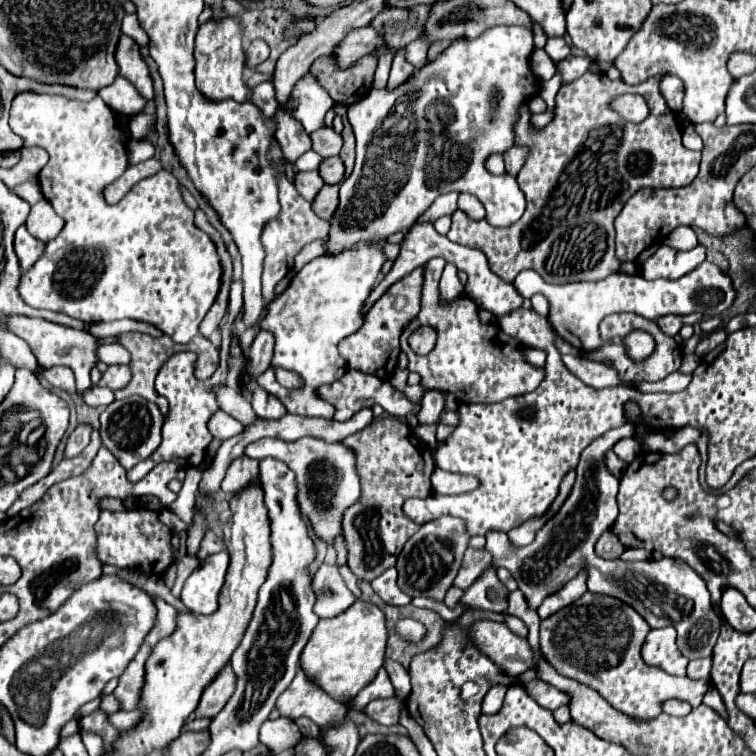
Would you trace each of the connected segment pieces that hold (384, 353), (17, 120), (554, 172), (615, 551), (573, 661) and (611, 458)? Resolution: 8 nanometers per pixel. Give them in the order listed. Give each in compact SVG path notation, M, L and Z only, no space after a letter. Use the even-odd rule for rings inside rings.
M422 267L412 271L408 277L400 279L400 283L394 283L368 311L364 317L362 327L354 334L346 337L338 344L340 354L345 358L349 369L358 369L370 375L378 375L382 379L388 377L388 367L390 375L396 367L398 353L400 353L400 333L402 327L414 319L420 311L420 291L422 291ZM386 305L386 311L382 309Z
M20 93L16 95L16 99L12 101L12 109L10 109L10 127L16 135L20 135L24 139L24 147L32 147L32 145L38 145L42 149L48 151L50 155L50 161L46 163L46 167L40 171L38 175L38 183L42 187L42 193L44 197L50 201L50 205L54 207L54 211L64 219L64 229L58 233L58 237L54 237L52 241L46 243L46 249L44 249L44 255L28 269L22 273L20 277L20 283L18 283L18 293L20 297L24 299L24 303L28 303L30 307L36 307L36 309L50 309L50 311L60 311L60 313L66 313L74 319L80 319L84 323L98 323L98 321L114 321L114 319L136 319L136 321L146 321L154 327L158 327L162 333L166 333L168 337L172 337L174 343L188 343L194 335L198 335L198 325L200 321L204 319L206 311L212 307L214 299L216 299L216 293L220 289L220 275L222 275L222 269L220 269L220 261L218 261L218 255L216 255L216 247L214 243L210 241L210 237L200 231L196 225L194 225L194 211L182 201L182 195L180 195L180 187L178 187L178 181L172 173L168 171L158 171L156 175L148 177L148 179L142 179L138 185L134 185L128 195L116 203L116 205L110 205L106 203L104 199L104 187L108 187L112 181L118 179L118 175L124 173L124 169L128 167L128 159L126 159L126 137L124 133L118 129L116 125L116 119L114 119L114 113L112 109L96 95L90 103L80 103L80 101L72 101L72 99L66 99L66 97L56 97L56 95L36 95L36 93Z
M588 71L588 73L584 73L580 79L576 79L576 81L572 81L572 83L568 83L568 85L564 85L564 87L560 87L560 91L558 91L558 95L556 95L556 115L554 115L554 119L552 119L546 127L542 127L542 129L532 127L530 117L532 117L532 113L528 111L528 105L524 103L524 105L520 107L520 111L518 111L518 121L516 121L516 125L514 125L514 145L528 149L528 157L526 157L526 161L524 161L524 165L522 165L522 169L520 169L520 173L518 173L518 177L516 177L518 183L520 183L520 189L522 189L524 195L526 195L526 211L524 211L524 215L520 217L520 221L516 221L516 223L510 225L510 227L500 227L500 229L496 229L496 227L488 225L484 219L482 219L482 221L472 221L470 217L466 217L464 211L458 209L458 211L452 215L452 227L450 227L450 231L448 231L448 239L454 241L454 243L460 243L460 245L468 245L468 247L480 249L480 251L488 257L490 269L492 269L498 277L502 277L504 281L508 281L508 283L512 283L514 277L516 277L522 269L534 269L534 271L538 271L538 273L544 277L544 281L548 281L548 283L598 281L598 279L604 279L604 277L616 273L622 263L620 263L620 261L616 259L616 255L614 255L614 219L616 219L616 215L622 211L622 205L630 199L630 195L634 195L634 193L636 193L638 189L642 189L642 187L686 187L686 185L690 185L690 183L694 181L694 177L698 175L700 153L688 151L688 149L682 147L682 141L680 141L682 133L680 133L678 123L676 123L676 115L674 115L674 111L670 111L670 107L666 105L664 97L660 95L660 91L658 91L658 79L656 79L656 77L652 77L652 79L644 81L644 83L640 83L640 85L626 85L626 83L620 81L620 79L610 81L604 73L592 73L592 71ZM622 93L640 93L640 95L648 101L650 115L644 119L644 123L628 123L628 121L624 121L622 117L618 117L618 115L608 107L608 103L610 103L616 95L622 95Z
M606 531L604 539L598 539L598 543L596 543L596 555L604 557L604 559L618 559L622 551L624 551L622 545L618 543L618 539L614 539L610 535L610 531Z
M584 593L578 601L572 605L560 609L558 613L542 619L540 623L540 649L544 659L564 677L578 679L578 683L584 683L598 691L612 707L620 709L626 715L634 715L640 719L650 719L660 715L660 707L666 699L684 699L692 703L692 707L698 707L704 697L704 679L690 679L690 677L674 677L668 675L662 669L650 667L644 663L640 649L648 635L650 627L644 623L644 619L628 607L624 601L610 597L610 595L596 595L596 593Z
M608 451L608 453L606 453L606 467L608 467L616 477L622 477L622 473L624 473L624 469L626 469L626 463L620 461L620 459L614 455L614 451Z

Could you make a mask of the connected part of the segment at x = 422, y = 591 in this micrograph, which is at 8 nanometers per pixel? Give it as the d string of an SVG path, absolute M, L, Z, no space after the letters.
M440 517L432 523L424 523L420 531L406 541L404 549L398 555L398 587L410 597L424 595L442 603L446 591L452 587L452 581L460 569L460 561L468 547L468 539L470 537L466 535L466 527L460 519Z

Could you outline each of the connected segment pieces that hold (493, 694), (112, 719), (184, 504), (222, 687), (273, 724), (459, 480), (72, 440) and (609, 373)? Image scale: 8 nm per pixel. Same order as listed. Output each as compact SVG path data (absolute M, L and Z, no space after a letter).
M492 685L482 702L482 714L494 715L502 707L506 695L506 685Z
M118 711L108 715L109 722L120 730L128 730L134 727L140 721L141 713L139 711Z
M197 466L188 467L182 489L177 494L176 503L172 505L172 511L180 519L185 519L187 525L192 522L193 507L201 478L202 473Z
M224 667L220 671L220 675L208 685L208 691L202 693L202 699L196 707L196 719L212 719L214 715L218 715L218 711L226 705L226 701L232 697L234 693L234 685L236 685L236 675L232 671L232 667Z
M278 717L276 721L264 721L260 727L260 739L266 739L266 748L274 754L293 748L302 738L298 726L290 718Z
M434 469L432 473L432 489L436 493L466 493L470 489L478 487L478 479L468 477L468 475L454 475L454 473L446 473L442 469Z
M78 425L70 435L68 435L68 441L66 441L66 449L64 449L64 459L72 459L76 455L80 455L80 451L88 445L90 441L90 433L92 433L92 427L90 425Z
M564 355L562 361L570 369L570 373L574 373L580 381L595 389L616 386L620 383L618 373L612 367L588 361L584 357L574 357L574 355Z

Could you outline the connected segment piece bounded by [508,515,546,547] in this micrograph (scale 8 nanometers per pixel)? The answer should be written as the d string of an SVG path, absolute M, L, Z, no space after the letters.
M546 515L536 517L536 519L530 519L530 521L526 521L524 525L520 525L520 527L516 527L516 529L508 531L510 541L512 541L516 547L530 545L530 543L534 541L534 537L536 537L536 531L546 523L544 517L546 517Z

